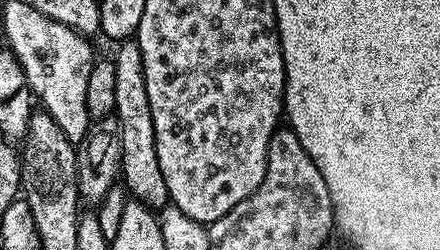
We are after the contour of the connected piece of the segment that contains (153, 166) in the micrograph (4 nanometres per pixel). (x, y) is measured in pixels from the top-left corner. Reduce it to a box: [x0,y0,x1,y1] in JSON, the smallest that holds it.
[113,39,169,210]

